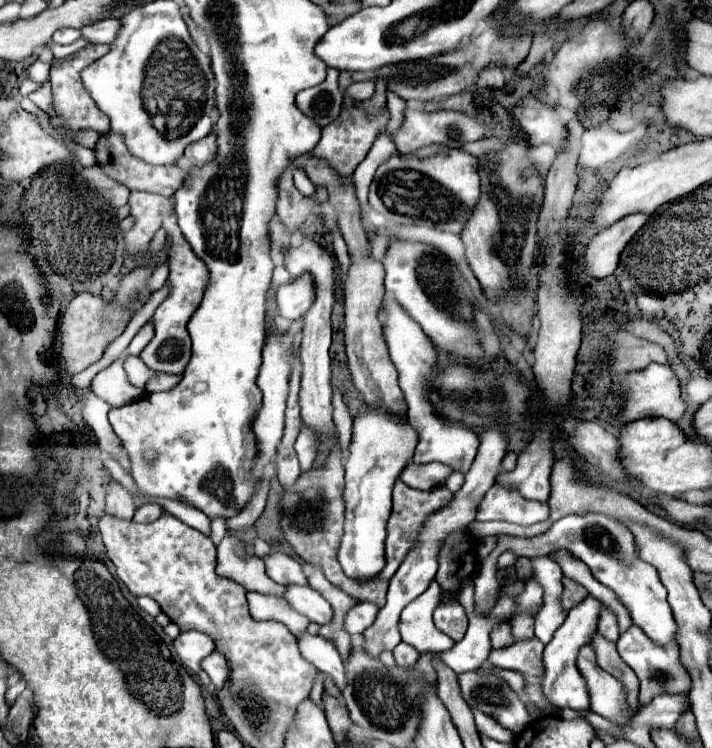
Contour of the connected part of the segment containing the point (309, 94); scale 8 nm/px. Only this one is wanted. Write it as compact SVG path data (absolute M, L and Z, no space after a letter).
M329 68L323 84L307 88L297 94L299 110L309 118L313 118L315 122L319 122L321 126L327 126L327 122L333 122L339 116L343 92L337 80L339 80L339 70Z

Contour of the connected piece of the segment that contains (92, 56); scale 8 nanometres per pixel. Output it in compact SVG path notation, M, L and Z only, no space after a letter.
M89 44L69 58L55 60L53 66L51 66L53 104L55 104L55 110L61 114L61 118L65 120L65 124L69 126L69 130L83 130L83 128L93 128L93 130L99 130L99 132L109 132L111 130L111 122L109 122L107 114L103 114L97 108L95 100L91 98L91 94L87 92L87 88L81 82L81 70L85 70L89 64L93 64L95 60L99 60L107 52L109 52L107 44Z

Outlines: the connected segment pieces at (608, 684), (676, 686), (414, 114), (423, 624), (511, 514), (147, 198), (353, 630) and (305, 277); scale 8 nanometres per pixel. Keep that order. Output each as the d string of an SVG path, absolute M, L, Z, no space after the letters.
M591 644L583 646L577 656L577 668L589 684L591 710L599 716L611 720L615 726L625 726L631 722L633 712L627 704L627 694L623 682L601 670L595 662L595 650Z
M631 626L617 642L619 656L639 678L639 708L643 708L651 698L667 692L667 694L685 694L691 690L691 674L679 660L679 646L675 642L669 642L665 646L655 644L639 626Z
M407 108L403 112L403 122L399 130L391 132L391 140L401 154L413 154L419 148L431 146L431 144L445 144L449 148L461 148L463 144L455 144L455 142L475 142L475 140L485 138L485 134L487 134L487 128L475 116L469 116L465 112L457 112L457 110L425 112L425 110Z
M433 580L429 590L417 596L409 606L403 608L399 632L403 642L411 644L417 652L439 652L449 650L455 642L439 632L433 624L433 610L439 604L439 584Z
M495 482L483 496L475 520L505 520L529 526L547 520L547 516L549 506L545 502L527 500L519 490Z
M131 192L129 204L131 214L135 216L135 226L125 232L125 242L127 252L137 254L149 246L151 238L161 228L161 220L171 212L171 200L161 198L159 194Z
M357 602L345 616L345 630L349 634L361 634L367 626L373 624L377 614L377 606L369 602Z
M301 274L293 282L283 284L277 290L277 308L279 314L287 320L301 318L315 300L315 280L311 274Z

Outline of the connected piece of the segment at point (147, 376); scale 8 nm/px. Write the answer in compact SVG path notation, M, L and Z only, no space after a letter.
M127 356L127 360L125 360L125 372L127 372L131 384L135 384L139 388L143 388L155 376L155 372L151 368L147 368L137 356Z

